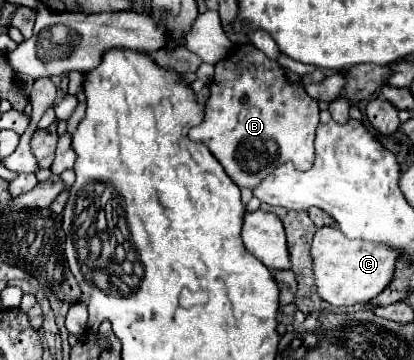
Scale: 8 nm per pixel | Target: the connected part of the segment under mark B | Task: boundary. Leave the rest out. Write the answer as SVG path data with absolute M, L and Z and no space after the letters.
M251 43L239 45L239 49L219 61L215 65L215 75L211 81L211 95L205 103L205 119L189 131L191 141L203 143L209 147L209 151L215 155L215 159L221 161L227 175L239 185L249 187L259 185L267 173L277 169L279 165L291 161L299 171L305 171L315 161L315 129L319 125L319 105L313 97L307 95L303 83L289 81L285 69L271 61L265 53L259 53Z

